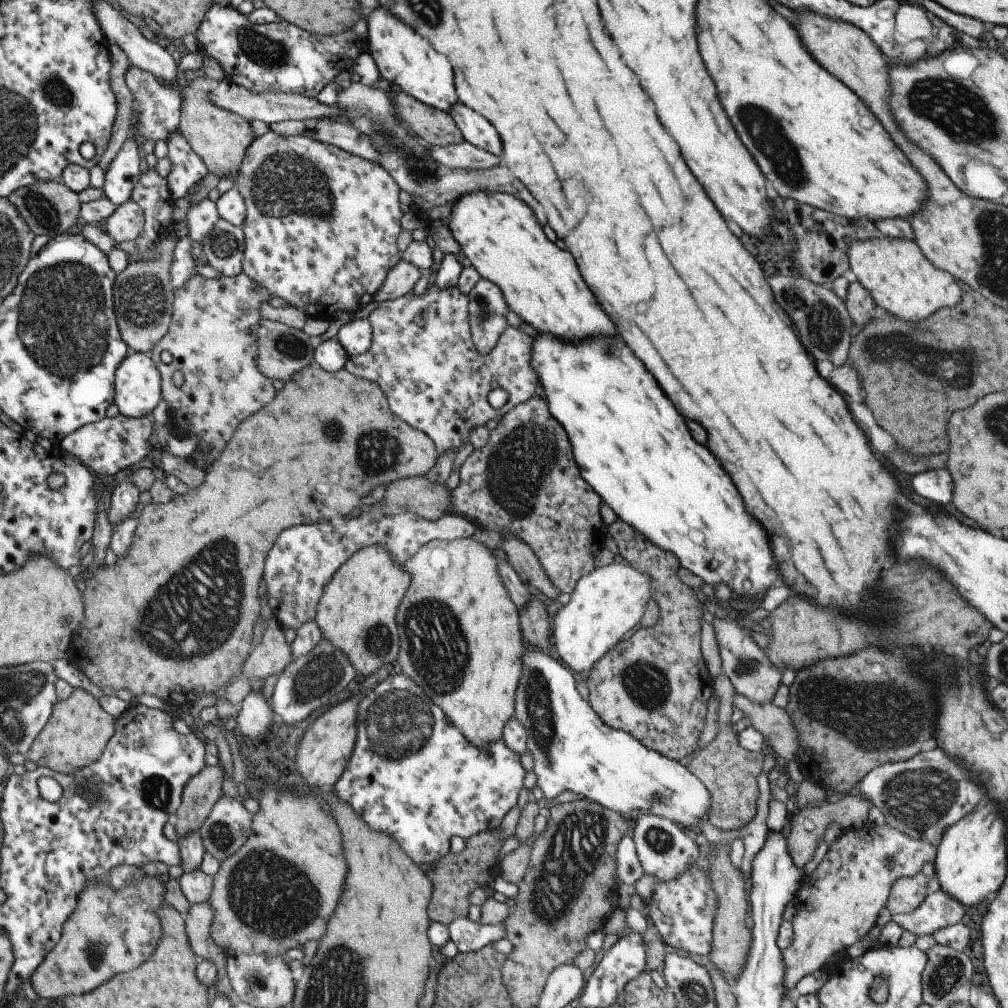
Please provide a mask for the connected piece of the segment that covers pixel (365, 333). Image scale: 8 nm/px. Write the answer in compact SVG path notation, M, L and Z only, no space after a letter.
M368 317L355 318L341 326L336 337L350 358L366 352L373 339L370 319Z

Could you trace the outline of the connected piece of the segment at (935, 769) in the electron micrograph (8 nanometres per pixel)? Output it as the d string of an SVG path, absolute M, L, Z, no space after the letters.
M934 748L904 762L878 765L862 778L857 792L884 814L886 824L901 834L937 847L945 830L976 808L984 790L976 782L968 780L966 770L958 766L958 762L950 760L940 748Z

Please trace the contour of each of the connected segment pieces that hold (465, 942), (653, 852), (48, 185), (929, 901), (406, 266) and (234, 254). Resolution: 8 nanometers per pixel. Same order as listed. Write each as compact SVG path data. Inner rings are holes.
M469 917L453 920L448 926L449 937L460 953L473 953L484 949L486 944L506 938L506 925L502 922L495 925L483 925Z
M640 815L634 821L632 838L640 864L643 871L654 876L657 882L668 882L696 863L699 851L696 840L690 839L682 826L656 815Z
M56 181L35 182L28 187L19 188L7 199L18 209L30 230L35 234L53 236L66 233L78 224L81 216L81 200L78 193L71 191L63 182Z
M940 889L928 894L914 912L893 914L892 921L918 938L925 934L933 935L937 930L960 923L965 911L962 903Z
M404 260L398 261L386 275L384 284L373 294L372 301L379 300L381 303L409 296L420 276L420 269L414 264Z
M220 217L214 228L201 240L207 264L217 273L233 277L243 272L245 234Z

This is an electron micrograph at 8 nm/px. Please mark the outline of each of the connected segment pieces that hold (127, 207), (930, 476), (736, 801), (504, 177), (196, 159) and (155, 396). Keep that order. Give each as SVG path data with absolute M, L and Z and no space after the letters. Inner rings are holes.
M132 199L115 208L106 220L107 233L119 243L135 240L143 231L144 211Z
M946 468L931 469L914 476L912 488L920 496L924 496L936 504L944 504L944 506L952 502L952 494L954 494L954 484L952 484L950 472Z
M719 673L712 679L712 690L719 698L718 734L712 743L695 752L687 769L697 776L711 794L708 822L721 830L741 828L756 814L758 806L758 774L762 770L764 752L747 751L740 746L737 732L730 723L733 714L734 686L726 674ZM735 733L735 734L734 734Z
M352 81L350 86L338 91L336 104L342 116L340 120L344 120L344 122L358 130L359 133L370 138L373 147L379 153L377 164L390 173L400 190L410 194L415 205L414 209L421 213L422 210L429 211L436 207L443 207L454 202L462 195L474 191L508 192L508 194L514 194L516 198L524 200L532 208L532 212L536 214L536 218L542 226L548 222L542 204L538 204L538 200L526 190L526 186L516 176L512 176L512 172L508 168L498 166L498 168L492 168L492 170L475 171L453 169L438 164L431 158L430 145L418 135L414 135L407 124L399 119L399 114L395 109L391 96L391 88L373 88L360 81Z
M180 131L172 133L171 137L167 138L166 146L168 160L172 162L170 173L165 178L170 194L174 200L189 197L188 190L194 187L198 180L202 180L209 170Z
M149 353L130 354L115 372L115 404L127 417L151 415L161 399L161 374Z

